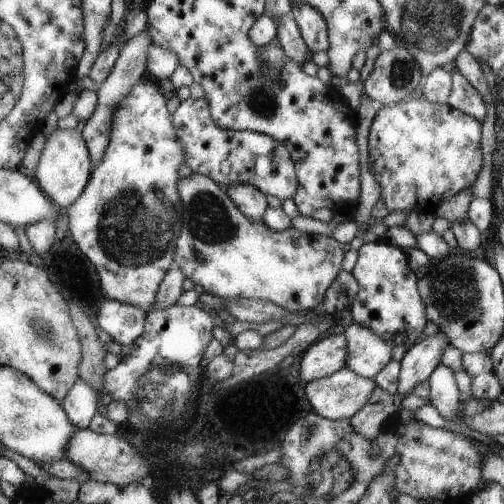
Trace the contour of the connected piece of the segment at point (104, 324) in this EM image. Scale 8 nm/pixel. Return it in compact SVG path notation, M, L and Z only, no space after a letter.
M105 299L96 316L98 330L104 330L110 338L129 346L141 334L146 313L137 307Z

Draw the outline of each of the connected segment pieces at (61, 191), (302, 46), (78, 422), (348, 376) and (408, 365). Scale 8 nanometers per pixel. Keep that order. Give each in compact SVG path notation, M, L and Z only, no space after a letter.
M54 129L44 140L39 160L33 174L38 186L60 210L69 207L86 188L92 171L90 153L82 133L76 129Z
M283 15L278 18L279 26L276 28L276 39L279 40L284 54L294 60L298 65L309 61L307 52L310 51L303 40L302 33L293 17Z
M77 378L73 386L67 391L66 398L60 404L66 412L70 423L78 429L87 429L89 420L98 412L99 393L89 386L83 379Z
M340 368L329 376L305 383L304 393L315 414L340 421L349 420L370 398L376 384L355 374L350 368Z
M439 330L430 336L421 336L421 341L405 352L400 360L398 384L395 395L399 399L409 394L416 383L424 381L440 363L441 349L448 343L444 333Z

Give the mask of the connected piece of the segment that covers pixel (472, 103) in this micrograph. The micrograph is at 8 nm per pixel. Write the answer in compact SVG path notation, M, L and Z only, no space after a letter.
M451 66L452 87L447 97L446 104L451 108L459 109L467 116L473 117L479 123L485 118L485 102L481 94L477 96L477 90Z

